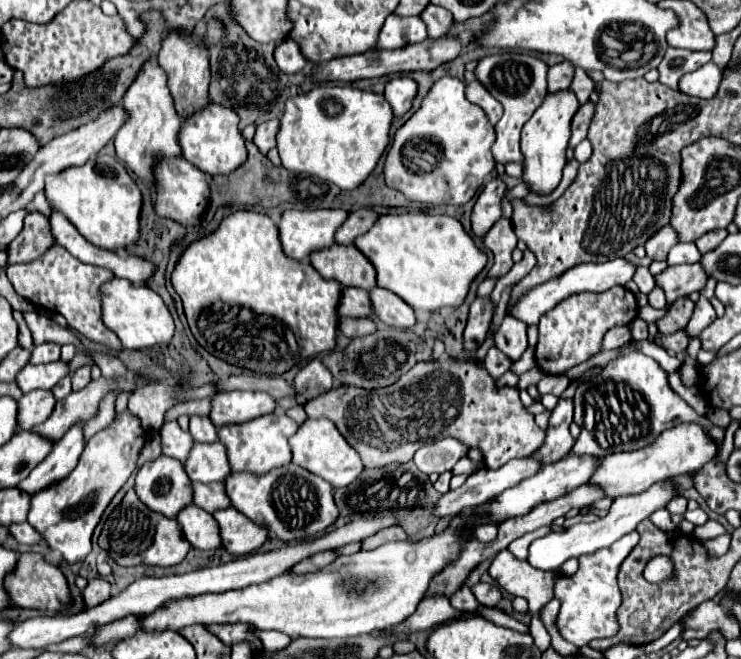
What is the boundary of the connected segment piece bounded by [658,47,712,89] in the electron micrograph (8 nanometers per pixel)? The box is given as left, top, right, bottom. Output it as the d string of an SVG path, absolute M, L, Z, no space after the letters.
M670 47L658 67L660 83L664 83L670 89L678 89L678 79L684 73L696 71L704 63L708 63L712 57L710 51L688 51L688 49L676 49Z

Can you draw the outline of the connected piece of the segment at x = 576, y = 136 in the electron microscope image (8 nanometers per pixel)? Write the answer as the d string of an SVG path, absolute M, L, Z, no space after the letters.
M586 101L586 103L578 109L576 117L572 119L572 137L570 137L570 147L576 147L576 145L586 137L588 127L590 127L590 123L592 123L594 109L596 109L596 103L592 103L592 101Z

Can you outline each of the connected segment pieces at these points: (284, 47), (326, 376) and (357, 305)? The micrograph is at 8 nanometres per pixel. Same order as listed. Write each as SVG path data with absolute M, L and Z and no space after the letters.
M284 39L274 49L274 59L282 73L298 73L306 65L304 55L300 53L300 47L292 39Z
M316 357L294 377L294 387L296 387L296 403L304 405L306 401L322 395L326 389L332 387L332 375Z
M344 287L338 313L342 317L374 317L370 293L356 287Z

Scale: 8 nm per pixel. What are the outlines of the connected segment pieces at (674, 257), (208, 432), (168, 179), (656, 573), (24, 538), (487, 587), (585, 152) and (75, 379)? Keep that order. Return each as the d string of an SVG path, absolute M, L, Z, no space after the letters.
M676 243L672 251L668 253L668 265L684 265L684 263L696 263L700 259L700 251L694 243Z
M198 415L190 417L190 435L194 437L194 441L200 441L200 443L218 441L218 431L208 417L198 417Z
M184 157L174 159L162 159L156 165L156 181L158 187L158 199L156 199L156 213L164 219L172 219L180 225L198 225L200 217L206 211L210 187L206 183L206 175L200 173L192 163L188 163Z
M666 555L652 557L644 567L644 579L648 579L650 583L662 583L666 579L672 579L674 573L676 573L676 567L672 565L672 559Z
M16 523L16 525L10 525L8 527L10 533L16 537L18 543L24 543L24 545L38 545L42 539L38 535L38 531L32 531L32 525L30 523Z
M482 581L472 587L472 593L474 593L476 599L478 599L482 605L486 605L486 607L496 607L498 601L502 599L502 593L500 593L500 589L498 589L496 585L482 583Z
M584 139L584 141L574 149L574 157L576 157L578 163L582 163L582 161L590 159L590 155L592 155L592 143L590 143L588 139Z
M84 365L72 373L72 391L80 391L90 383L90 365Z

